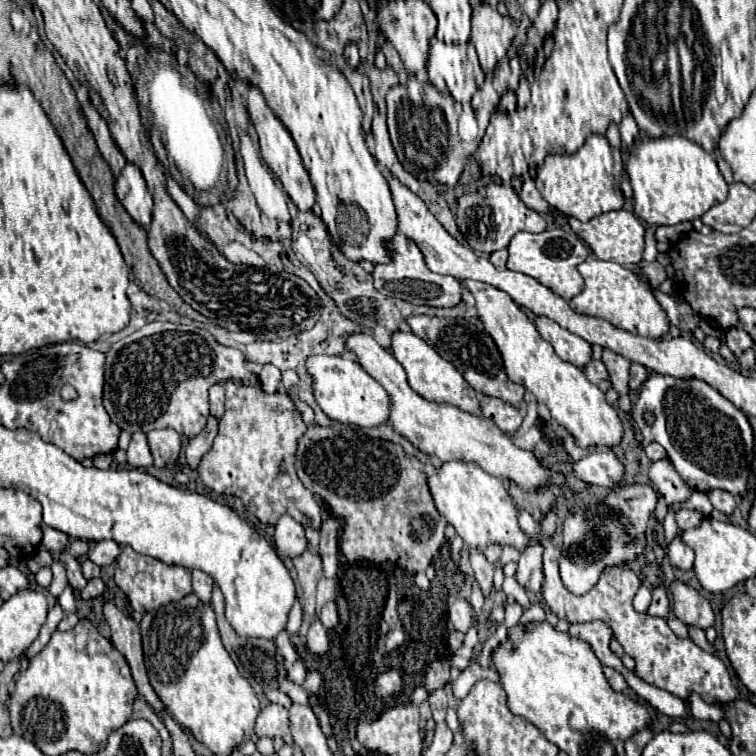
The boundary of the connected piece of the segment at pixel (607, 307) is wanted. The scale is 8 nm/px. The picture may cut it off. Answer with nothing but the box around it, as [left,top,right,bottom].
[569,260,669,338]

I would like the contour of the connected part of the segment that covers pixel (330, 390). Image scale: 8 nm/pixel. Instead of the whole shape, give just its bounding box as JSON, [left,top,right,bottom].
[305,354,389,428]

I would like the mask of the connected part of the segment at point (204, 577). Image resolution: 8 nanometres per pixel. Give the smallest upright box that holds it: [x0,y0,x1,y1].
[191,568,213,604]

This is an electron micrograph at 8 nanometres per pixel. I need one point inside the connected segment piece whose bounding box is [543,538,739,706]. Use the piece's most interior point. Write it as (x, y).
(662, 659)

